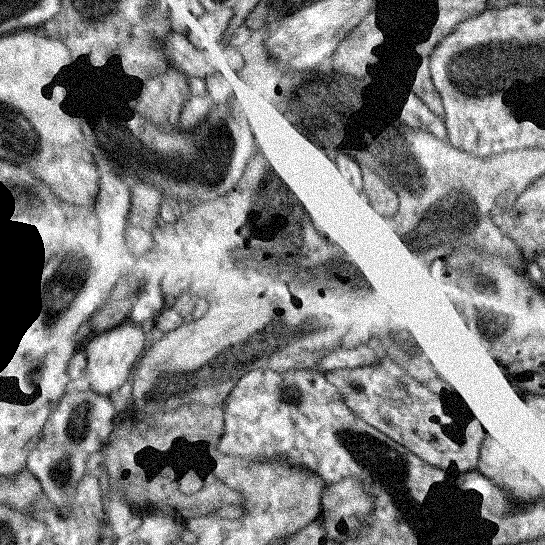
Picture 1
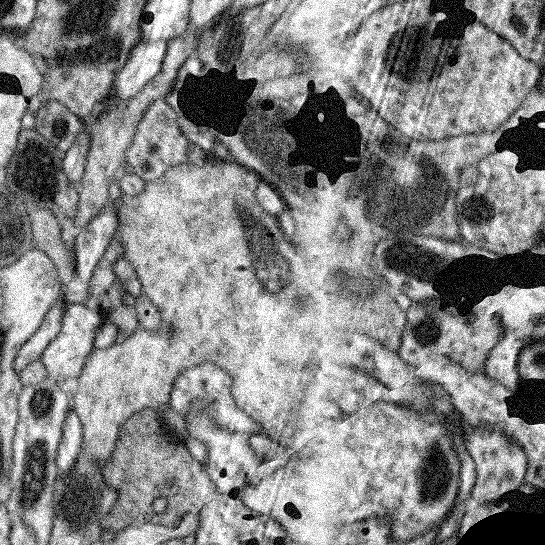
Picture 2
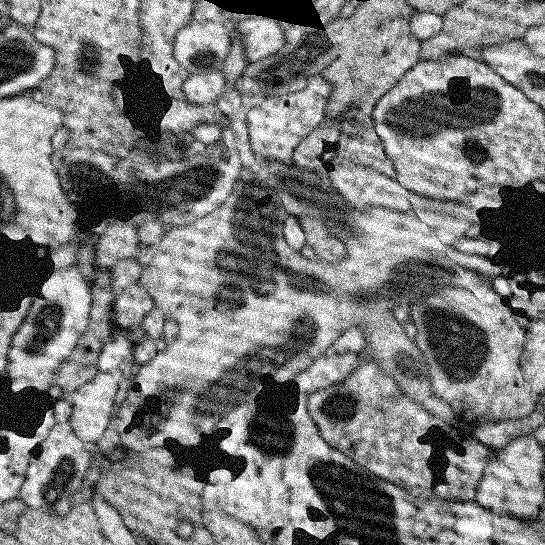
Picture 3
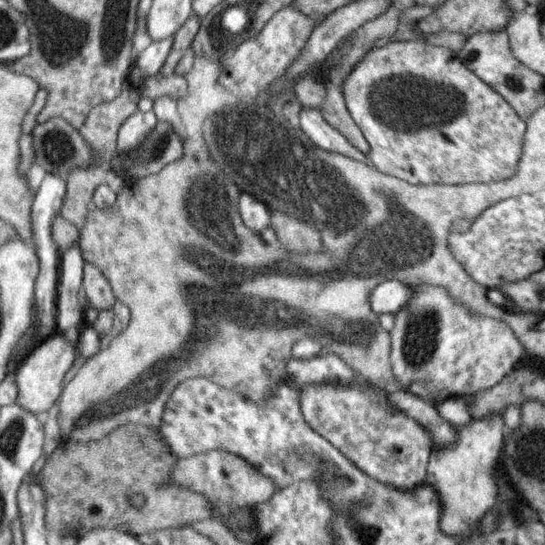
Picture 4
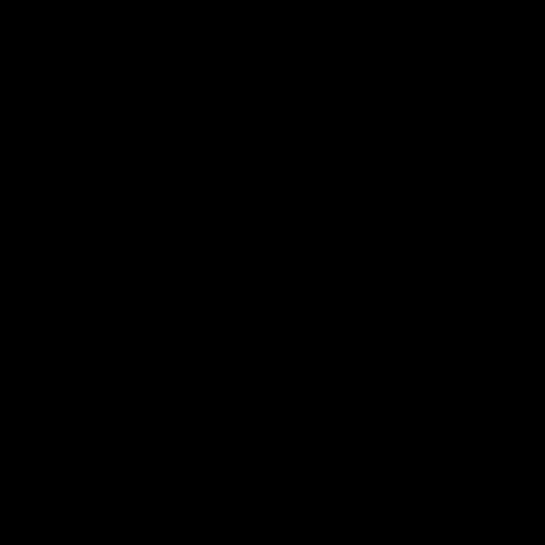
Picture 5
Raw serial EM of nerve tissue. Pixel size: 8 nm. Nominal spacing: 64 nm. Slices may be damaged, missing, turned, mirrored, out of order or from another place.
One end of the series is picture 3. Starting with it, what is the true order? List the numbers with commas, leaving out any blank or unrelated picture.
3, 1, 4, 2

